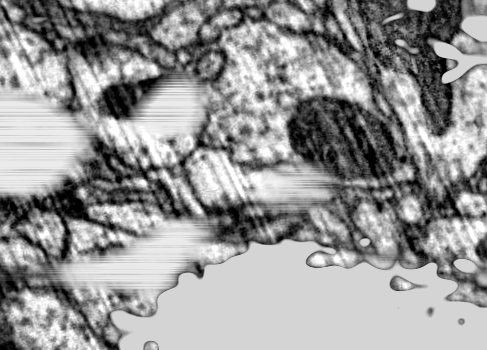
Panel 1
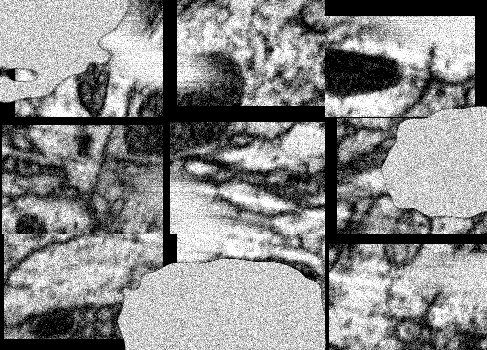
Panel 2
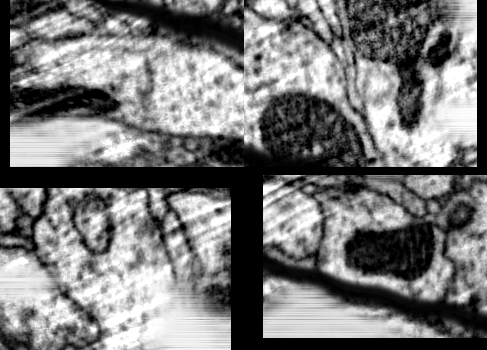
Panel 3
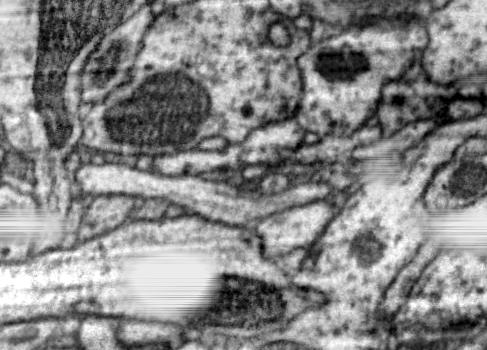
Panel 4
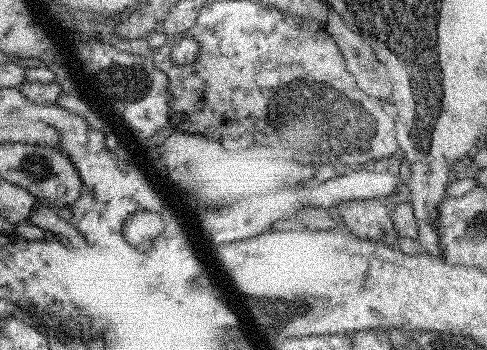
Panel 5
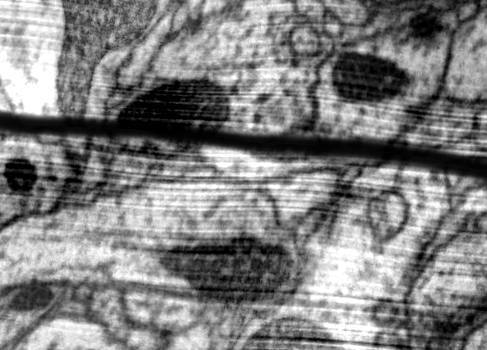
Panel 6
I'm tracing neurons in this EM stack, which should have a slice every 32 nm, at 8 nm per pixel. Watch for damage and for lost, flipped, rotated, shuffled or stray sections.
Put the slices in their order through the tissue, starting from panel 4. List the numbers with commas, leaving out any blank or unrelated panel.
4, 5, 6, 2, 1, 3

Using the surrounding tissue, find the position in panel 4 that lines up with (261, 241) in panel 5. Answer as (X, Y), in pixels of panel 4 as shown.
(201, 224)

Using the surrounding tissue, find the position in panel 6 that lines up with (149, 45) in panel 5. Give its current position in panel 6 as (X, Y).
(339, 32)

